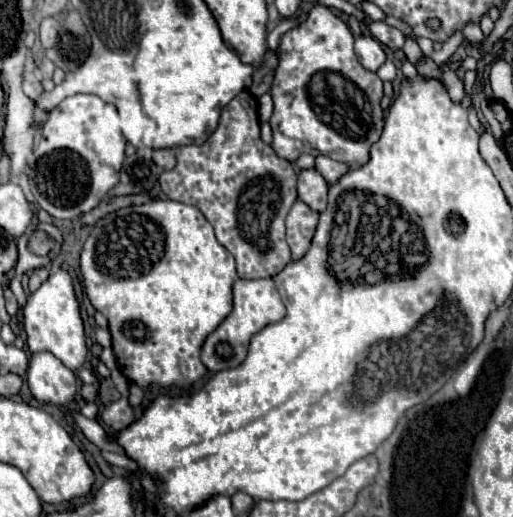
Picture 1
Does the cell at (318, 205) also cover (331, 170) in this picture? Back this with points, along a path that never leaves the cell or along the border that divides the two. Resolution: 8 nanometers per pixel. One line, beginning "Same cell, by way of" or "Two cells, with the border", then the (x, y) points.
Two cells, with the border (314, 168), (323, 176), (323, 179), (325, 179), (325, 181), (327, 181), (327, 183), (330, 186)

